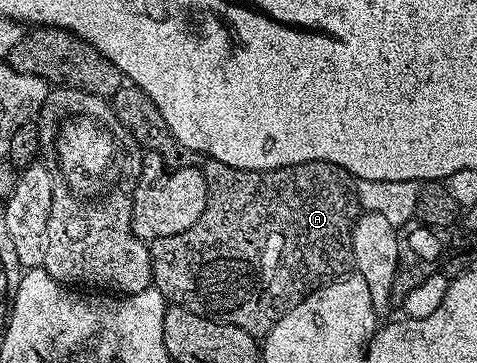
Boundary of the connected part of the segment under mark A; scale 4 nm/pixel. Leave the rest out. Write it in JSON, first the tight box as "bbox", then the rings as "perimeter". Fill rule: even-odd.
{"bbox":[150,162,360,338],"perimeter":[[[305,162],[297,166],[285,166],[258,172],[257,170],[237,170],[222,166],[209,166],[203,168],[203,177],[207,183],[207,201],[201,218],[189,230],[181,234],[173,234],[165,238],[157,238],[150,241],[151,249],[151,279],[154,287],[161,290],[161,294],[171,304],[181,306],[193,314],[201,314],[210,320],[216,320],[222,324],[232,324],[241,330],[245,330],[250,336],[262,338],[282,316],[293,306],[297,306],[311,292],[323,288],[326,284],[332,284],[340,276],[347,275],[352,271],[353,246],[351,245],[351,229],[355,227],[355,221],[360,215],[359,192],[357,181],[350,176],[344,168],[333,162]]]}

